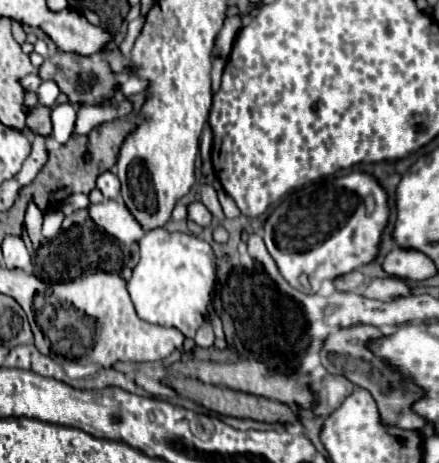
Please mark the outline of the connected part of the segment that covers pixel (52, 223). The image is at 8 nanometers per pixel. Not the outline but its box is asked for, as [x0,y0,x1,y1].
[42,210,65,239]

